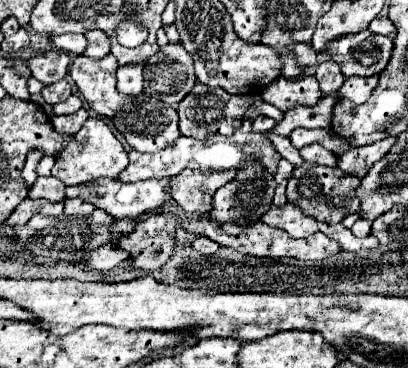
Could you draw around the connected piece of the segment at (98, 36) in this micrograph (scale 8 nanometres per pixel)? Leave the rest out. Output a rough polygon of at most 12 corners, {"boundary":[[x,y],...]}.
{"boundary":[[100,30],[84,32],[88,46],[82,52],[102,58],[110,52],[110,40]]}

